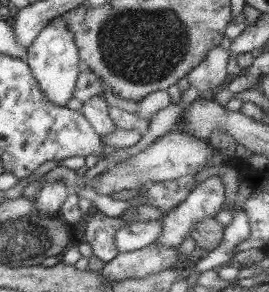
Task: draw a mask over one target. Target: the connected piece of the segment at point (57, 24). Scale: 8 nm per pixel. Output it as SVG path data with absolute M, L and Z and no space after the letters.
M60 16L52 18L26 47L26 64L38 82L38 88L42 96L53 106L66 107L72 97L76 76L81 68L77 48L73 36L68 32L66 24L60 20Z

